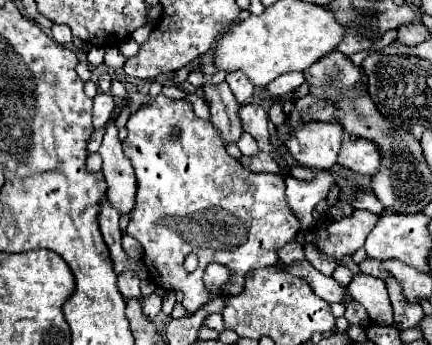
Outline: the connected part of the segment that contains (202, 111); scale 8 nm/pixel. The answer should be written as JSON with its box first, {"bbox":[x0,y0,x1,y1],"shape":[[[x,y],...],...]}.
{"bbox":[187,93,209,119],"shape":[[[191,93],[191,95],[187,97],[187,101],[193,105],[193,111],[195,111],[195,115],[197,115],[199,119],[209,119],[209,103],[207,103],[205,97],[199,97],[199,95]]]}

